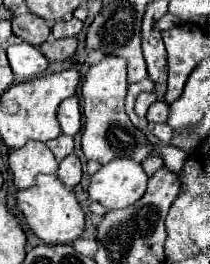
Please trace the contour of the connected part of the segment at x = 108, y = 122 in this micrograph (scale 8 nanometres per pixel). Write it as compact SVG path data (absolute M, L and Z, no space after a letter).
M104 56L96 66L92 66L82 82L82 98L84 98L84 132L82 132L82 152L86 160L94 160L100 164L108 164L114 158L132 158L136 162L144 162L146 158L158 154L164 162L164 166L172 172L178 174L180 186L182 184L182 174L184 174L184 158L188 154L172 144L150 144L146 134L138 128L132 126L130 118L124 112L124 98L126 98L126 68L128 62L124 58L116 56Z

